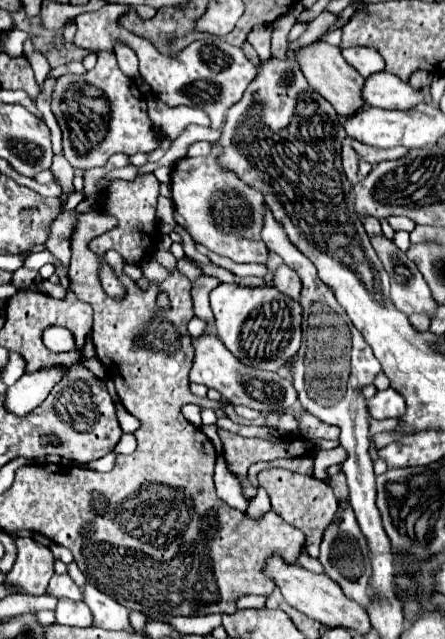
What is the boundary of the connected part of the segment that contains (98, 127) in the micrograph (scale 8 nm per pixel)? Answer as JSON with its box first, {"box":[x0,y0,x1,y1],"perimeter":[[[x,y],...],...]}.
{"box":[50,53,160,171],"perimeter":[[[100,53],[96,67],[84,75],[66,73],[58,77],[50,105],[64,135],[64,157],[74,169],[88,171],[106,165],[116,153],[152,153],[160,145],[146,115],[144,95],[132,79],[122,75],[114,53]]]}

